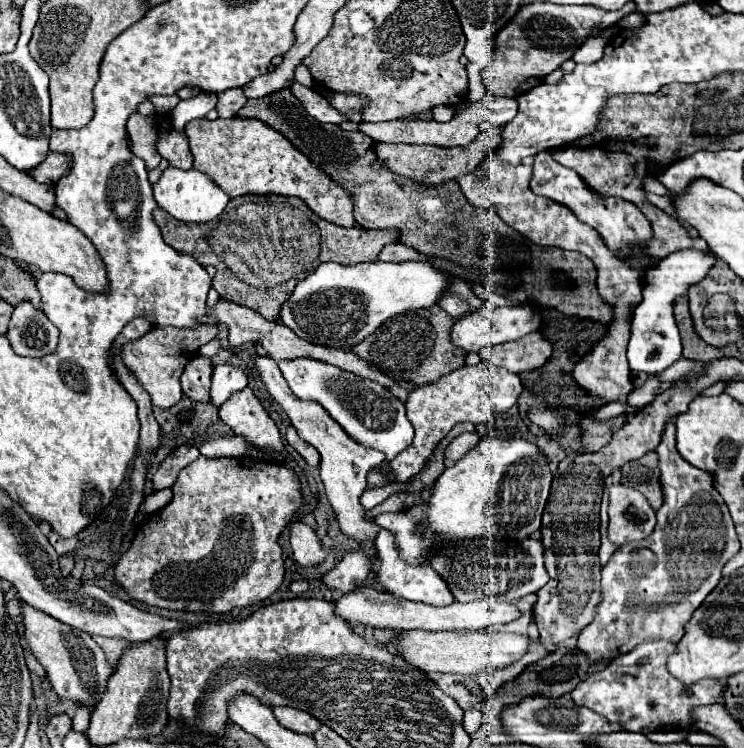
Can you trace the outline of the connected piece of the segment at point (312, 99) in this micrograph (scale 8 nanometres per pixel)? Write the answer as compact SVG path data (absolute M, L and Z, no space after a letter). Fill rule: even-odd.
M292 83L292 93L302 101L304 109L308 111L310 117L314 117L320 123L344 123L346 117L342 117L342 113L338 113L338 109L334 109L318 91L304 87L300 83Z

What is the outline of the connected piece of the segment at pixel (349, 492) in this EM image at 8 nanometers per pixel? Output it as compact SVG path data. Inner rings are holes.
M256 355L254 365L256 365L268 393L286 411L286 415L290 417L290 421L296 427L298 435L318 449L318 453L322 457L320 459L320 477L324 481L324 491L326 491L328 501L330 501L330 505L336 513L336 519L338 519L338 525L340 525L342 533L348 535L348 537L354 537L356 541L358 541L358 537L370 537L370 541L376 541L382 527L376 525L374 517L366 515L366 509L360 503L360 495L366 489L366 473L372 467L382 465L386 461L384 453L380 453L376 449L368 449L368 447L356 443L354 439L350 439L348 433L326 413L326 409L322 405L318 405L314 401L310 403L310 401L298 399L290 391L286 379L282 375L276 375L276 363L270 357Z

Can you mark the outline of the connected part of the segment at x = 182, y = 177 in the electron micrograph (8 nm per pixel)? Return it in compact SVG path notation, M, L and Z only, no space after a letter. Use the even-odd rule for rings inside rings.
M168 165L162 171L160 179L152 185L152 189L154 189L154 199L156 199L158 207L162 207L174 219L186 221L186 223L208 223L208 221L216 219L230 201L230 197L202 171L196 171L196 169L184 171L184 169L176 169L172 165Z

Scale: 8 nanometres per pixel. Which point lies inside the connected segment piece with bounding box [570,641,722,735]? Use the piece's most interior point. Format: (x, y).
(636, 690)

